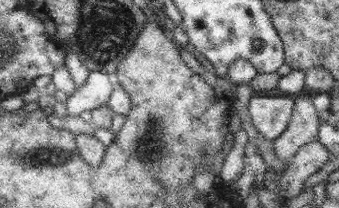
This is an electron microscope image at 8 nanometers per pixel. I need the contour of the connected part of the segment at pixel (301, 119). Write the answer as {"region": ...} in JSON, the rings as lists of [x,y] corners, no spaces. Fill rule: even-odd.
{"region":[[[293,97],[295,106],[293,114],[285,132],[273,141],[273,152],[279,160],[287,162],[303,144],[317,139],[319,130],[319,117],[311,98]]]}

